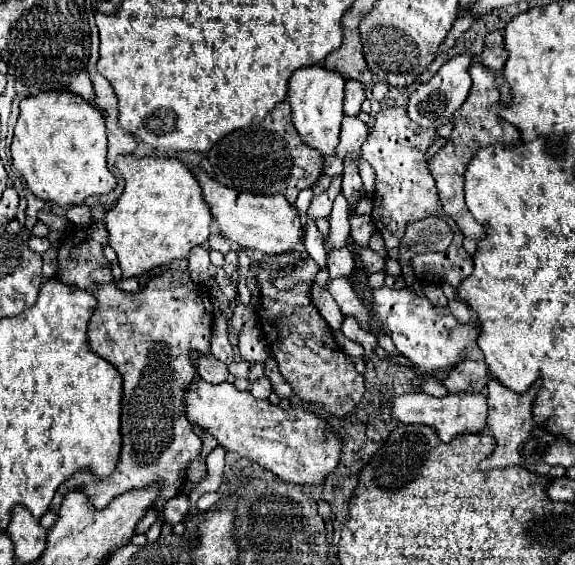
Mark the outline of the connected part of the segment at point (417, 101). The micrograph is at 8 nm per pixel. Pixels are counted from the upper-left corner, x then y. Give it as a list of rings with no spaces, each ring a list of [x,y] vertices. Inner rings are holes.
[[[461,53],[461,55],[455,55],[451,57],[427,83],[421,83],[413,93],[411,93],[411,99],[409,99],[409,117],[419,125],[419,127],[441,127],[445,125],[447,121],[453,119],[457,107],[461,107],[461,103],[465,103],[467,95],[469,95],[469,89],[471,89],[471,77],[469,77],[469,69],[471,63],[473,63],[473,53]]]

